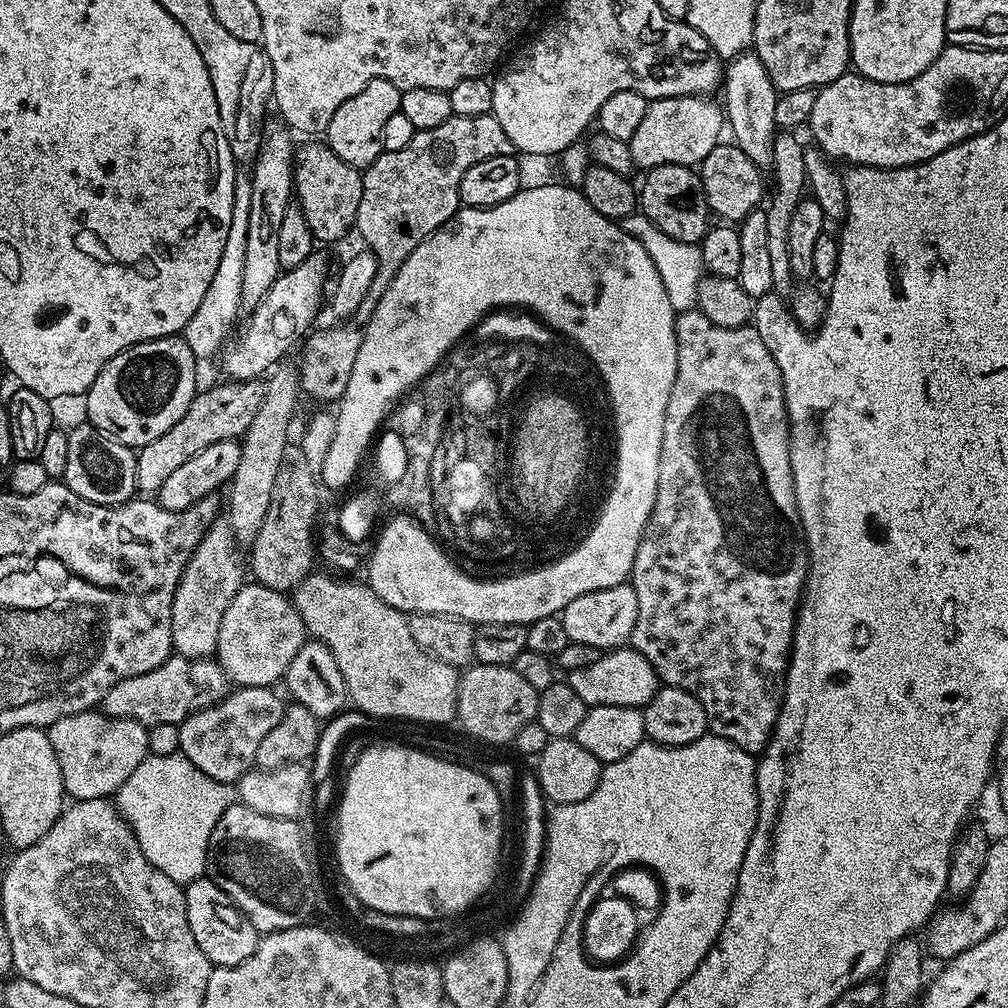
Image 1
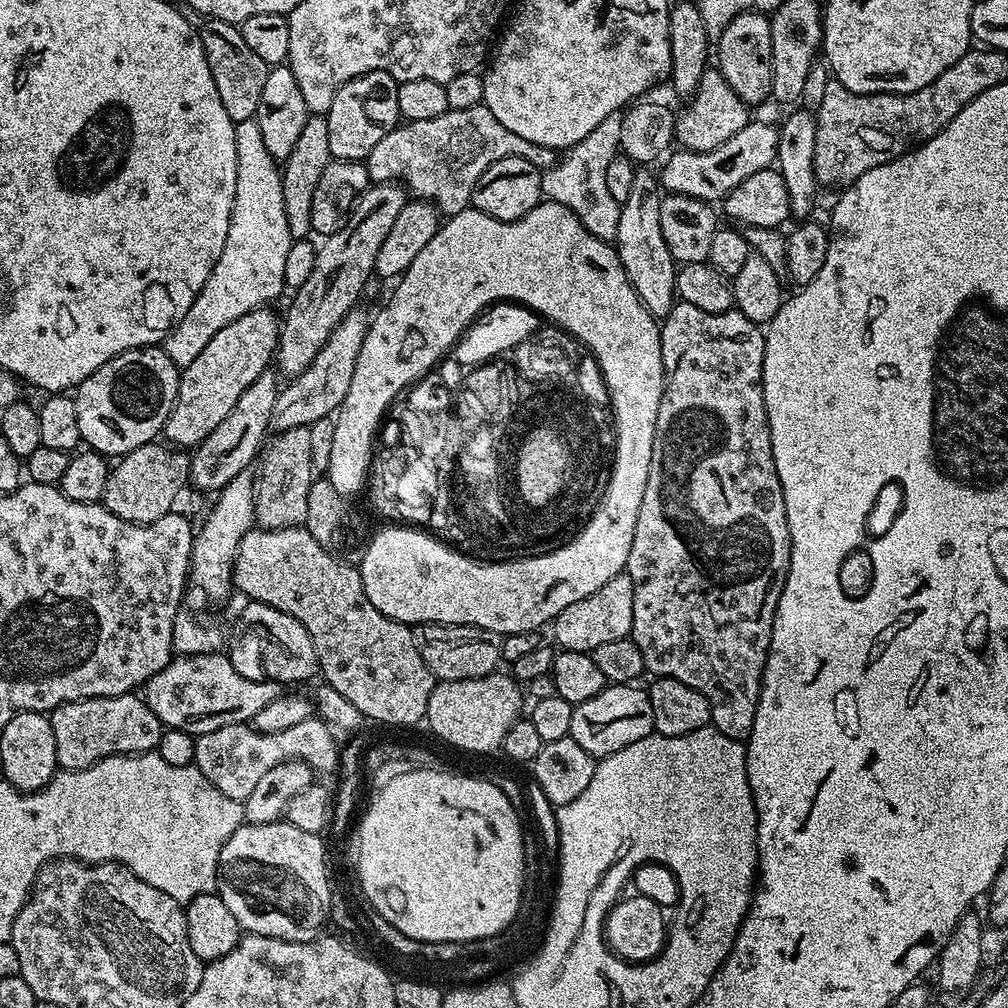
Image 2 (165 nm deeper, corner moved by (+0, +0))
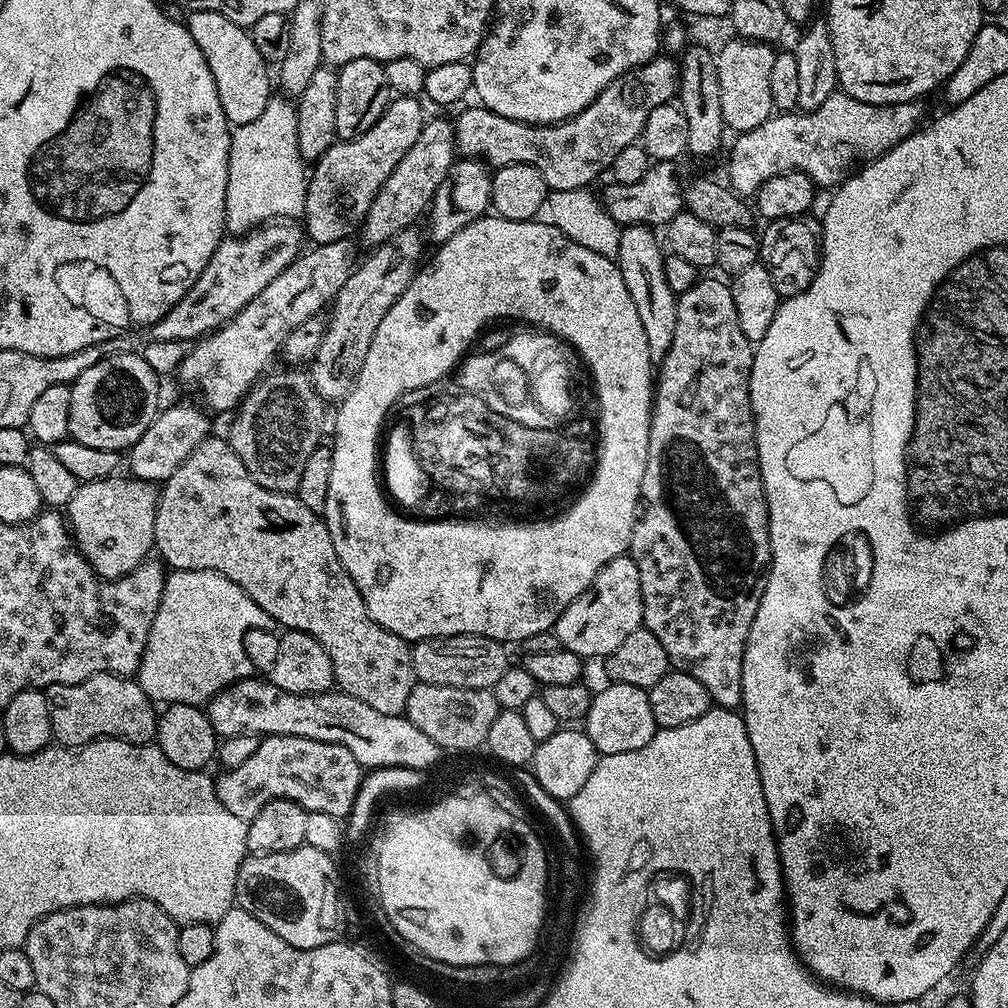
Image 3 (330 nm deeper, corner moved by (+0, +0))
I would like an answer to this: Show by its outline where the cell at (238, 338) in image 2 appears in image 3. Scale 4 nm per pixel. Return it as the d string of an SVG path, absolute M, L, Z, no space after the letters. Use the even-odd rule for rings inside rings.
M172 404L163 409L157 415L156 421L149 426L146 434L138 438L132 447L126 452L126 468L133 477L138 480L145 480L157 486L163 485L165 480L190 458L190 454L202 441L209 439L208 416L209 413L203 407L195 408L192 404ZM208 415L208 416L207 416Z

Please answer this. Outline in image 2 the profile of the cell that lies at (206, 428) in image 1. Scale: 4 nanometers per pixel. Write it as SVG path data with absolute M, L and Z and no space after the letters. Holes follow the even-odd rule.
M164 442L138 446L138 450L130 450L111 465L102 503L105 508L118 514L118 518L131 524L154 522L177 507L176 499L179 498L184 484L186 488L190 480L189 463L187 451Z

